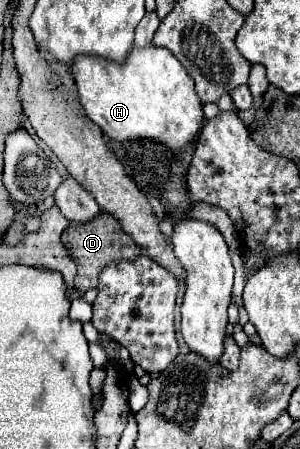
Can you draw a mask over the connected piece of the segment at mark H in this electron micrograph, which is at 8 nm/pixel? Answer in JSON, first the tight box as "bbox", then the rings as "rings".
{"bbox":[73,47,203,151],"rings":[[[133,47],[123,63],[115,63],[111,59],[103,59],[99,55],[77,55],[73,59],[73,77],[77,81],[79,99],[85,107],[91,121],[95,121],[111,139],[115,141],[127,141],[127,139],[155,139],[159,143],[165,143],[173,151],[185,147],[197,131],[203,127],[203,111],[201,101],[195,93],[193,79],[187,75],[183,65],[175,59],[175,55],[169,49],[163,47]]]}

